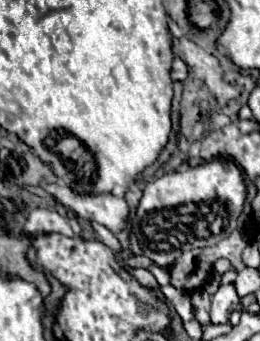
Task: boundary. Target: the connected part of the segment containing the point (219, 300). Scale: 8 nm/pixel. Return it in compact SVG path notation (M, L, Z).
M226 284L226 286L220 286L218 292L212 296L212 310L210 310L210 318L212 318L212 324L222 324L222 322L228 322L230 318L230 312L236 310L240 304L240 298L236 294L236 288L234 284Z

